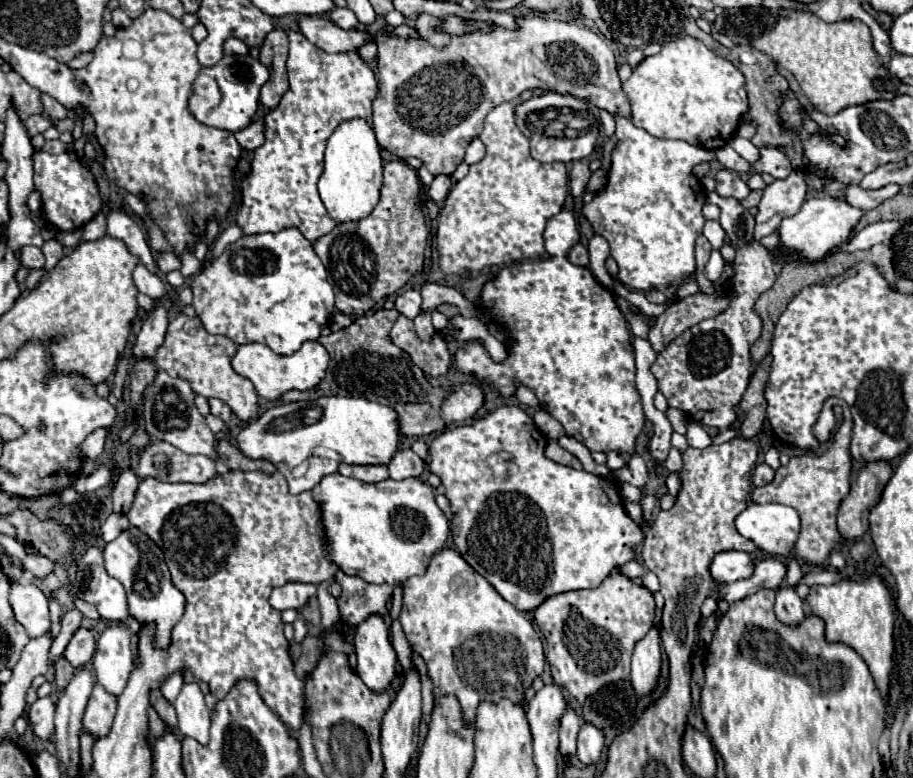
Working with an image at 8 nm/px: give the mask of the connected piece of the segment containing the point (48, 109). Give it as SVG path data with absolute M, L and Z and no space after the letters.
M41 94L41 102L43 102L45 114L47 114L49 118L53 118L53 120L63 120L63 118L67 118L67 110L65 110L55 98L51 98L51 96L47 96L47 94Z

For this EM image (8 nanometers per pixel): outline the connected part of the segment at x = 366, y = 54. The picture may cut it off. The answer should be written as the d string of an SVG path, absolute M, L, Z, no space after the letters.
M370 41L363 45L357 52L365 64L373 64L377 55L377 45L374 41Z

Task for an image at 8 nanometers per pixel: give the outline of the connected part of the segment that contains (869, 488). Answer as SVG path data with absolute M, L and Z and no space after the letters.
M869 462L861 468L861 474L837 512L837 530L845 540L861 538L869 530L869 510L879 502L891 472L887 462Z

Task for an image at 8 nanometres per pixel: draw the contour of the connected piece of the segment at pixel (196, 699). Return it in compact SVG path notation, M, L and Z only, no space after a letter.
M197 682L183 684L177 700L175 700L179 730L185 736L195 738L201 744L209 742L209 716L211 710L203 700L203 692Z

